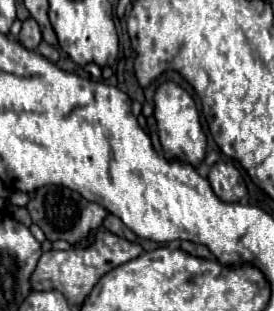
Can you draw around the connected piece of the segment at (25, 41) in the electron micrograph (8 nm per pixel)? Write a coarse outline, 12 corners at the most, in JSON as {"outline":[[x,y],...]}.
{"outline":[[33,18],[23,22],[19,42],[35,50],[41,42],[41,30]]}

